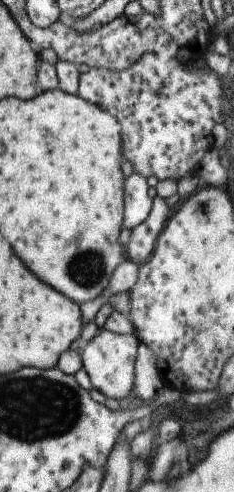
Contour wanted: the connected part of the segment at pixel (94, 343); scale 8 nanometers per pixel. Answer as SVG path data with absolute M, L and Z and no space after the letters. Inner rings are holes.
M102 331L88 344L82 345L83 366L92 386L108 399L124 400L124 398L128 398L135 389L139 346L140 340L136 335L119 335L110 331Z

